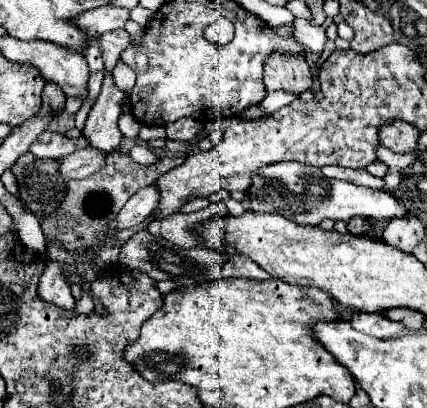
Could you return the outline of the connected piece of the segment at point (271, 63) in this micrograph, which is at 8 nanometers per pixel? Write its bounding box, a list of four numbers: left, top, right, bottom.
[264,53,312,93]

